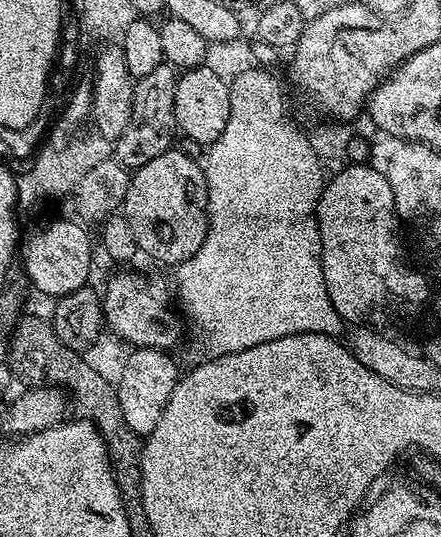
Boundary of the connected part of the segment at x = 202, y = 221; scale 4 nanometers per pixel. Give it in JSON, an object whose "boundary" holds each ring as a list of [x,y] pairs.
{"boundary":[[[173,148],[162,152],[162,156],[154,156],[150,164],[135,167],[128,180],[122,213],[134,231],[136,249],[141,255],[149,254],[169,268],[184,262],[202,248],[208,231],[208,185],[203,165]]]}

